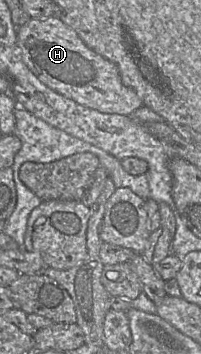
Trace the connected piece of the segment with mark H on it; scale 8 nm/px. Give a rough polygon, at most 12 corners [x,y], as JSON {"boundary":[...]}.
{"boundary":[[60,18],[16,35],[27,67],[102,113],[143,106],[117,66]]}

